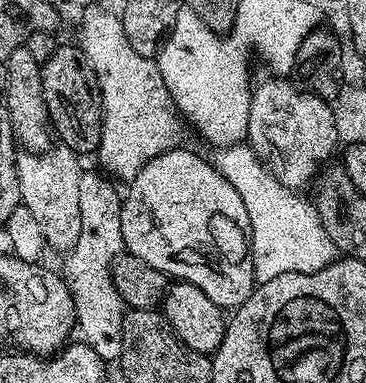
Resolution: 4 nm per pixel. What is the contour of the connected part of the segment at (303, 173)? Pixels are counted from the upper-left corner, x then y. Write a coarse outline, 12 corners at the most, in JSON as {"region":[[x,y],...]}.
{"region":[[255,83],[246,140],[275,180],[302,190],[339,147],[327,101]]}

